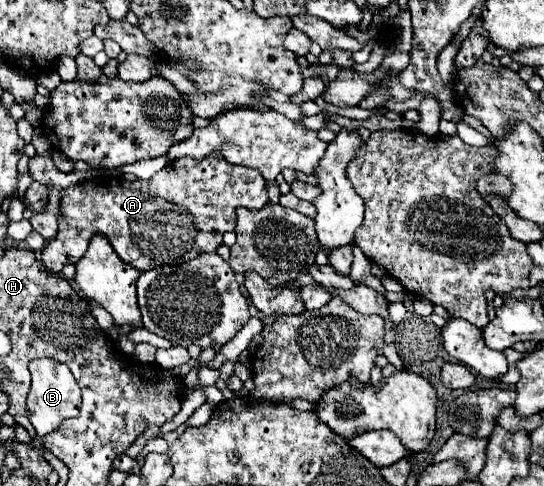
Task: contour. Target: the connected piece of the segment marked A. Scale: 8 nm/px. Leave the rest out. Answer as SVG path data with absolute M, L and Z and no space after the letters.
M211 153L205 159L181 157L167 163L159 173L149 181L125 181L119 177L99 177L83 181L75 187L69 187L61 193L59 205L59 233L53 241L47 243L41 261L51 271L59 273L67 263L75 265L87 251L89 239L97 233L103 233L113 245L115 253L129 265L139 271L149 271L157 265L181 265L191 261L201 253L213 253L223 243L223 233L235 229L235 209L249 207L261 209L267 203L267 183L257 173L257 169L231 165L219 153Z

